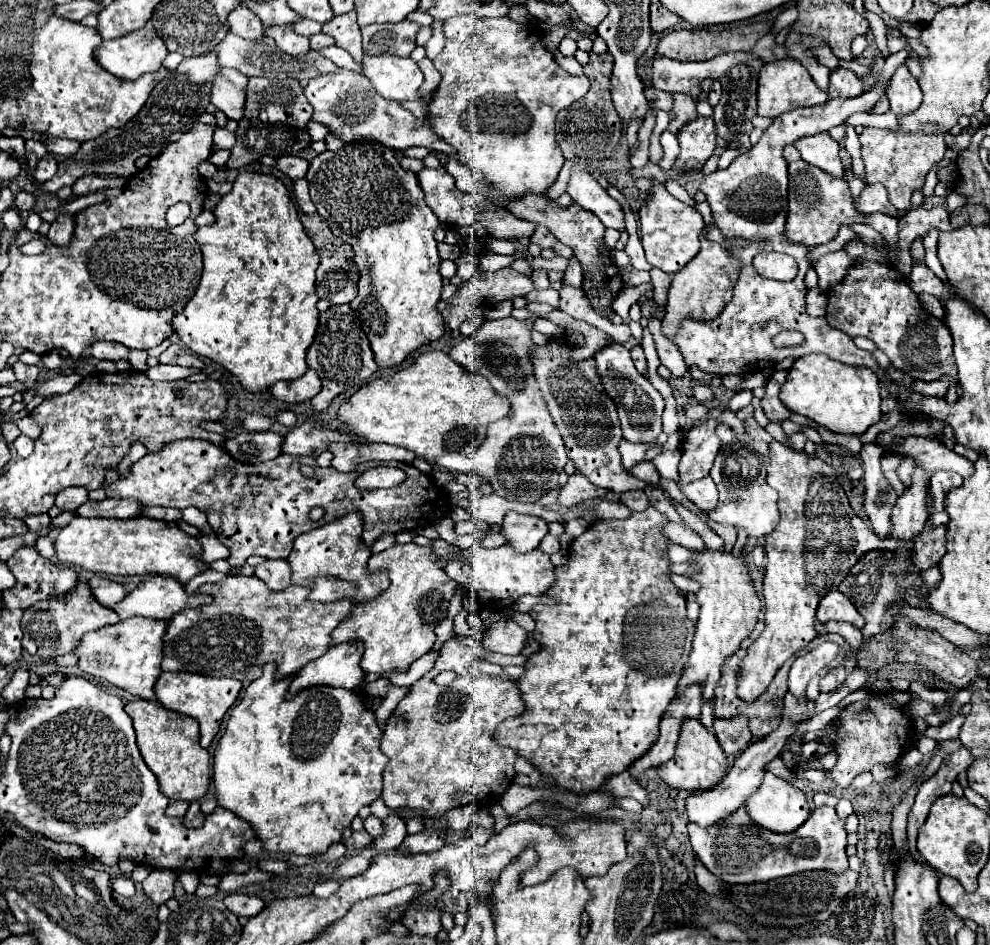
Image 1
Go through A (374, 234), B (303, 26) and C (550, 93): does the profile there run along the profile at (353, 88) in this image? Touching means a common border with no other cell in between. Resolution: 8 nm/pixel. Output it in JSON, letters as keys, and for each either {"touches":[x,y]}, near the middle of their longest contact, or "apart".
{"A":{"touches":[372,140]},"B":"apart","C":{"touches":[452,147]}}

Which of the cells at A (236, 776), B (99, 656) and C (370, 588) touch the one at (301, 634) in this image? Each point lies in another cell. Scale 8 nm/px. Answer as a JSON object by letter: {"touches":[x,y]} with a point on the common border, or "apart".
{"A":{"touches":[274,673]},"B":{"touches":[162,646]},"C":{"touches":[321,601]}}

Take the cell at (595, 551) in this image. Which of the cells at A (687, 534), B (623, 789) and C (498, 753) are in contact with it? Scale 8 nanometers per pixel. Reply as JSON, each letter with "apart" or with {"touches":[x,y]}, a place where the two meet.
{"A":{"touches":[662,532]},"B":{"touches":[610,777]},"C":{"touches":[506,719]}}

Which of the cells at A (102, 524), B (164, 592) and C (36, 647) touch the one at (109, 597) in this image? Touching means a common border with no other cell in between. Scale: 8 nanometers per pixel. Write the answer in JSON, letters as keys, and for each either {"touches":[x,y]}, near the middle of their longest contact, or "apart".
{"A":{"touches":[106,576]},"B":{"touches":[120,600]},"C":{"touches":[96,598]}}

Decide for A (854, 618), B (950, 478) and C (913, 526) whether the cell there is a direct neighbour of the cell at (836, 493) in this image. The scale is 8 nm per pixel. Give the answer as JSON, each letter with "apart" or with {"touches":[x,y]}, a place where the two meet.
{"A":{"touches":[822,598]},"B":"apart","C":{"touches":[901,539]}}

